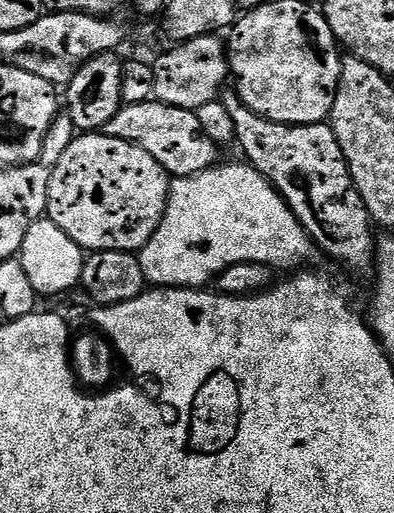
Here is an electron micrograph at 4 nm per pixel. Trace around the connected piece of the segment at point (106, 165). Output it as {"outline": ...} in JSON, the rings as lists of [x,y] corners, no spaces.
{"outline":[[[80,134],[70,142],[70,146],[66,146],[66,154],[62,154],[58,166],[54,166],[46,216],[78,247],[89,253],[110,250],[139,253],[162,222],[168,205],[169,187],[170,177],[166,169],[136,144],[103,134]]]}

